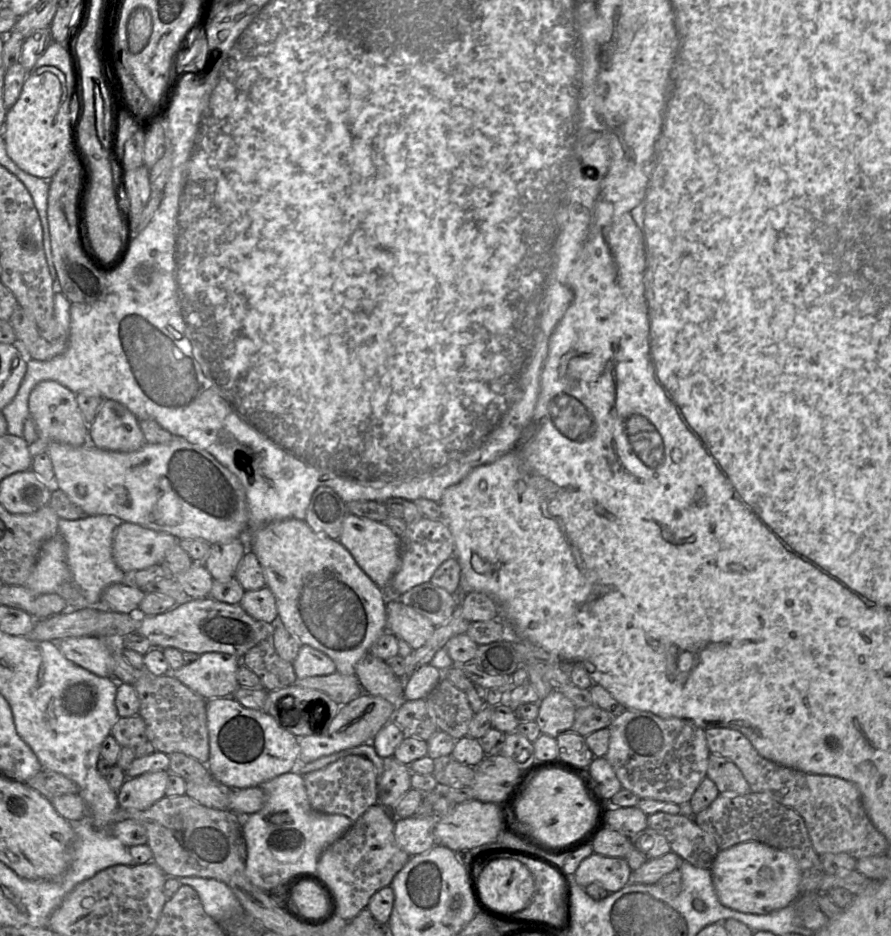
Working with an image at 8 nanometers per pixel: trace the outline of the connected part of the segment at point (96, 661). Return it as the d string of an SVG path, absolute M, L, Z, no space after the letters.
M67 637L56 643L68 660L98 676L113 678L113 658L103 637Z

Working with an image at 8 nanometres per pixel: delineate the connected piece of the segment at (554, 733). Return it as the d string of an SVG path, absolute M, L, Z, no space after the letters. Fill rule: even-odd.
M554 689L538 705L535 721L542 734L556 738L560 733L571 730L577 707L563 693Z

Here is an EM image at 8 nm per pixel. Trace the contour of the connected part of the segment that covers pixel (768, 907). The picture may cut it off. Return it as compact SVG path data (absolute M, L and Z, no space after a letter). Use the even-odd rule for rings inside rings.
M758 841L719 850L710 870L719 901L739 912L766 915L785 908L801 895L801 870L796 859L788 852Z

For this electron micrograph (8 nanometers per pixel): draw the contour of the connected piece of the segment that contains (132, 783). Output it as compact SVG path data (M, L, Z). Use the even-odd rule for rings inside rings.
M168 771L147 772L127 778L117 792L119 807L146 810L163 798L167 787Z

